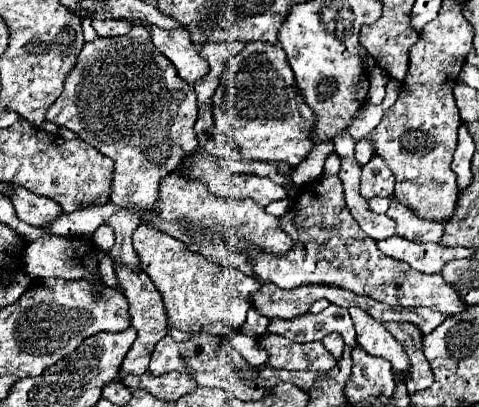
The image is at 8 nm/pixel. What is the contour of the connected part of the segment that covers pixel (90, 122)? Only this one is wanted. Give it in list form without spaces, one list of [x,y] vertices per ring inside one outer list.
[[[135,25],[127,35],[111,39],[97,37],[93,43],[83,45],[63,93],[47,109],[47,121],[71,129],[79,139],[115,161],[111,203],[119,211],[107,221],[115,231],[115,247],[109,255],[131,269],[139,269],[131,235],[141,223],[141,213],[153,209],[161,177],[173,173],[197,149],[197,135],[193,131],[197,101],[193,87],[159,53],[149,29]]]

